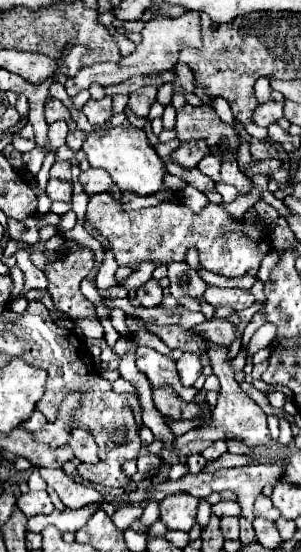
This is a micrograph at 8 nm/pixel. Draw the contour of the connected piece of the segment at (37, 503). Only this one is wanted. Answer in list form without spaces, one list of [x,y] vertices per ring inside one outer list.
[[[30,491],[18,499],[18,507],[26,517],[34,515],[48,515],[54,511],[50,495],[46,491]]]

